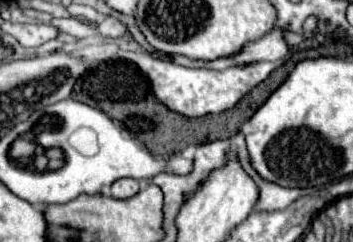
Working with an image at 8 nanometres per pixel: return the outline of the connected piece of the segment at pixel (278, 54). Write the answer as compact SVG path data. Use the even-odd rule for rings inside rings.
M273 29L271 33L267 33L263 39L249 43L241 49L241 53L233 55L233 57L223 57L223 59L215 59L209 63L203 61L191 61L187 57L179 57L175 55L175 63L183 65L183 67L207 67L207 69L227 69L233 67L235 63L255 63L255 61L281 61L285 59L289 53L285 41L283 41L283 31L281 29Z

